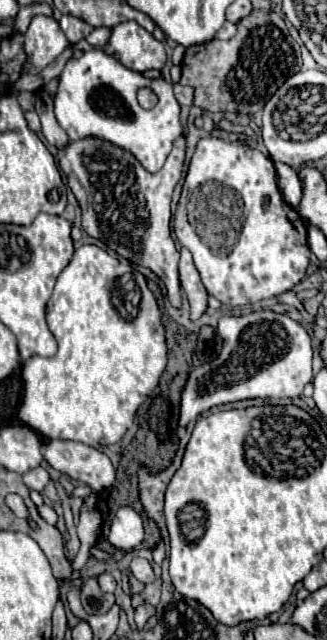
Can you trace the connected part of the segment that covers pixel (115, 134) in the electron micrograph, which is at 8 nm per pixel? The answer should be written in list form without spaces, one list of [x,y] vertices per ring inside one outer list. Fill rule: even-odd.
[[[90,49],[84,51],[78,59],[70,59],[64,67],[64,71],[60,73],[60,87],[58,93],[54,97],[54,113],[56,119],[60,123],[60,127],[68,133],[70,141],[80,141],[80,139],[100,139],[100,141],[108,141],[128,153],[132,153],[146,171],[156,173],[162,169],[174,139],[178,139],[180,135],[184,135],[184,125],[182,125],[182,117],[180,117],[180,103],[174,97],[172,85],[160,75],[160,77],[144,77],[142,73],[130,71],[124,65],[120,65],[118,61],[114,61],[114,57],[106,55],[102,49]],[[140,87],[150,87],[158,93],[158,105],[152,109],[142,109],[136,93]]]

